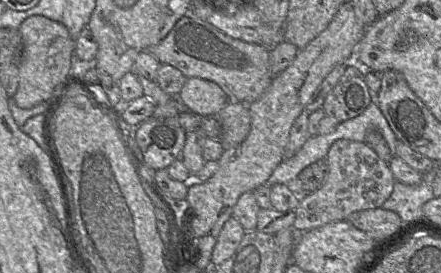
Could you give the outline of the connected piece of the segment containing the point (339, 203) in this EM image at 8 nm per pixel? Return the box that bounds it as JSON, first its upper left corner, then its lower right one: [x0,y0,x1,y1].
[293,140,395,232]

